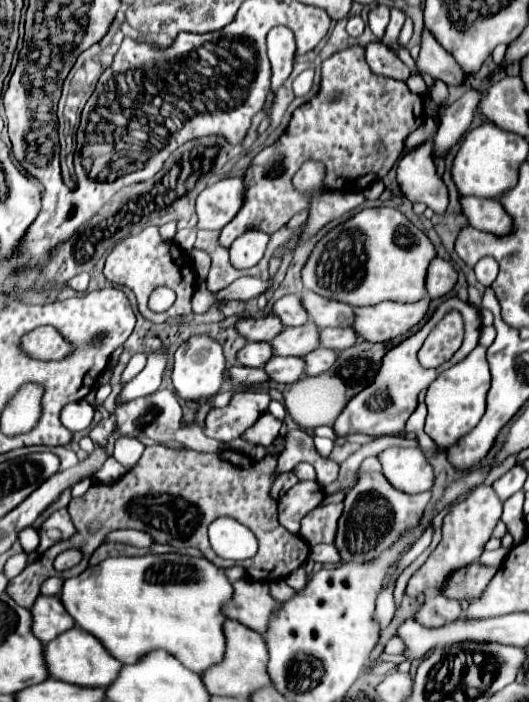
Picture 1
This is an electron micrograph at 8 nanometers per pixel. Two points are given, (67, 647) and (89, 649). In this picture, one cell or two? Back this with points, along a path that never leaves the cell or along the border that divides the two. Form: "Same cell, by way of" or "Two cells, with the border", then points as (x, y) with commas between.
Same cell, by way of (78, 651)

